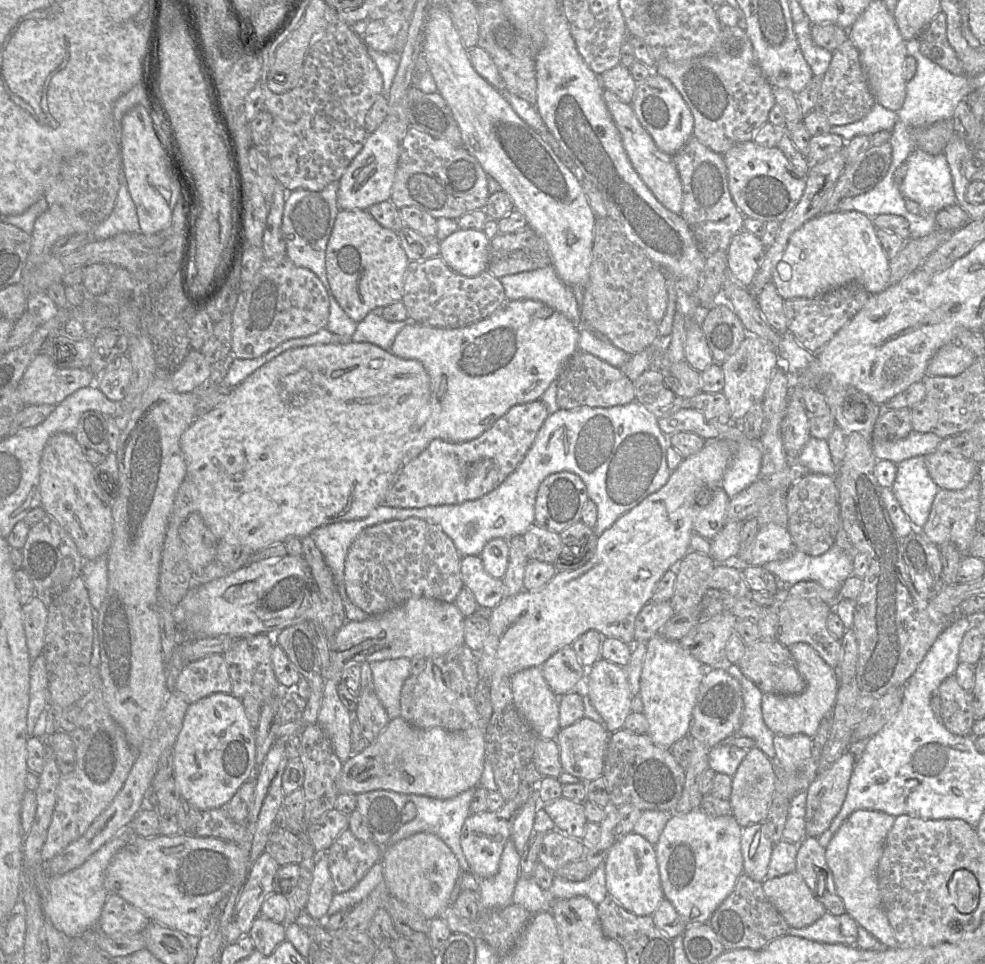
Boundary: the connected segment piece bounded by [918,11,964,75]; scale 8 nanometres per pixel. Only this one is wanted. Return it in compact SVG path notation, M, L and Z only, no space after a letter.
M940 11L920 33L920 53L954 75L964 75L962 63L946 37L946 16Z

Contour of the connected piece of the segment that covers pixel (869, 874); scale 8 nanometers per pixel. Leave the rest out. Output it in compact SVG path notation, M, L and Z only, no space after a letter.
M856 810L842 823L825 850L837 894L843 900L846 912L888 948L898 945L883 909L877 869L894 821L894 816L882 811Z

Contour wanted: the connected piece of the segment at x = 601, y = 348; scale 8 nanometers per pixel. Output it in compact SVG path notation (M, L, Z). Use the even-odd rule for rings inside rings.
M580 327L578 350L592 354L611 366L622 368L630 355L614 347L603 336L586 327Z

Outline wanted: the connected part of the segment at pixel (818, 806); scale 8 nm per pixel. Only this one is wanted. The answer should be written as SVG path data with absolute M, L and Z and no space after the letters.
M850 751L844 752L809 785L806 791L806 837L818 838L840 811L856 759Z

